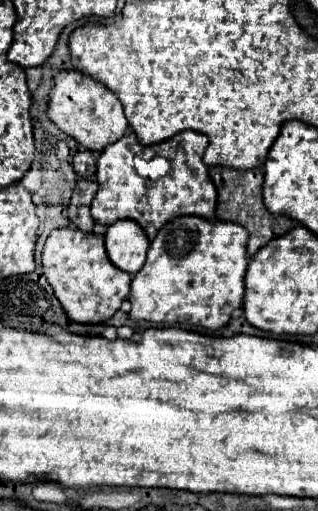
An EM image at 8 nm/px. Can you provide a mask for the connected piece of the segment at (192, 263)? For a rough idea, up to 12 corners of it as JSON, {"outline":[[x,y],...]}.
{"outline":[[168,222],[130,320],[218,330],[242,306],[246,228]]}

